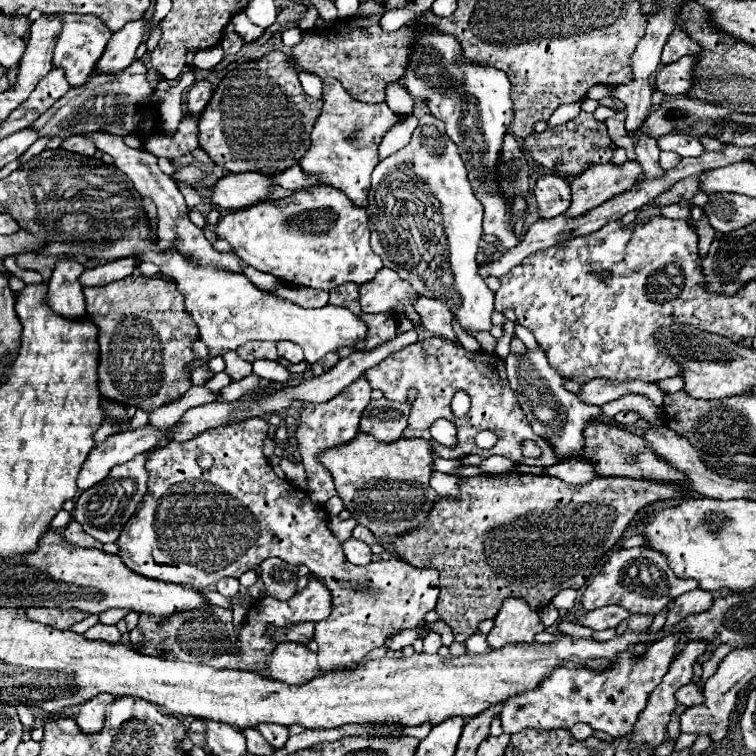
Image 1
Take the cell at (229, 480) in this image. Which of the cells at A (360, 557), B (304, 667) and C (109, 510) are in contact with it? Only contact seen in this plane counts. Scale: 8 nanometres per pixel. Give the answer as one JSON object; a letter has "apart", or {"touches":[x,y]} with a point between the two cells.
{"A":{"touches":[350,561]},"B":{"touches":[318,663]},"C":{"touches":[141,500]}}

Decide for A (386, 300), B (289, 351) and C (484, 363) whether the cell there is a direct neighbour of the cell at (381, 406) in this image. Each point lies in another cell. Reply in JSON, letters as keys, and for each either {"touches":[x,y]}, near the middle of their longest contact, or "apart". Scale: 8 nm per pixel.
{"A":"apart","B":"apart","C":{"touches":[406,420]}}

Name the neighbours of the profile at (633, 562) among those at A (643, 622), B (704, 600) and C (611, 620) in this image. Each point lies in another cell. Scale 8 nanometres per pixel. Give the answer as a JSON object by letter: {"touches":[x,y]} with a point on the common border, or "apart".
{"A":{"touches":[642,613]},"B":{"touches":[682,594]},"C":{"touches":[610,604]}}

